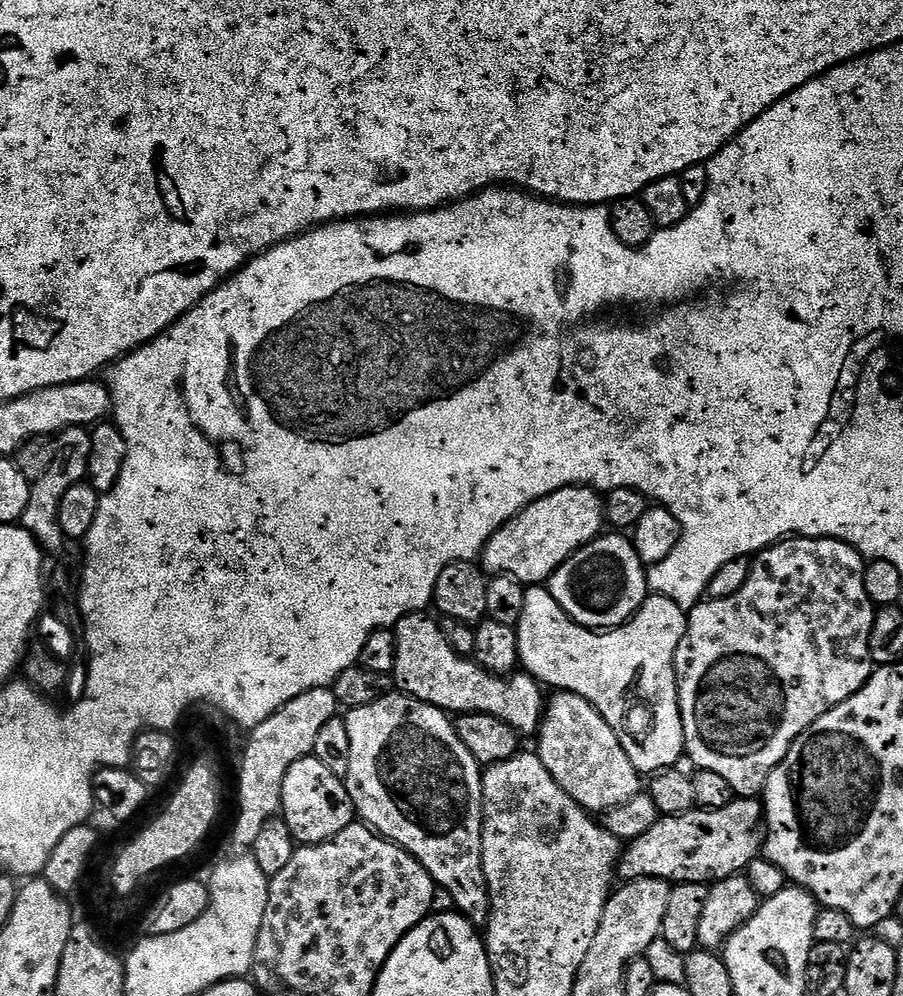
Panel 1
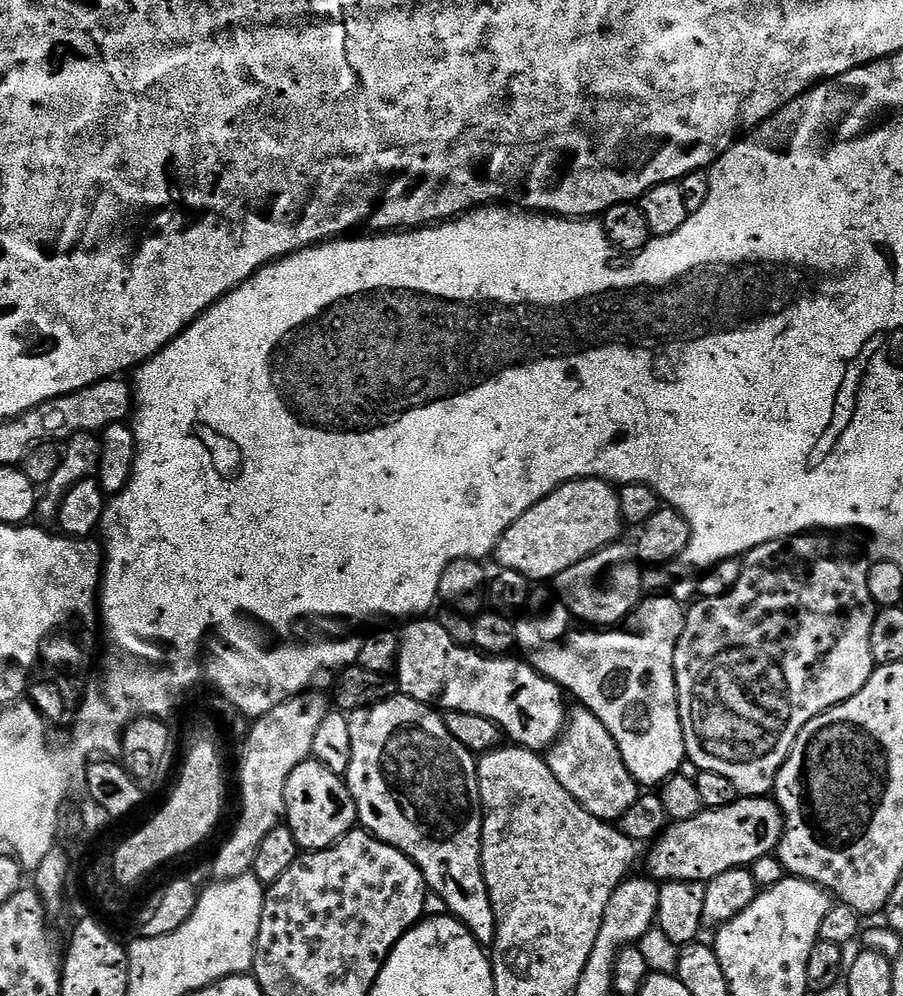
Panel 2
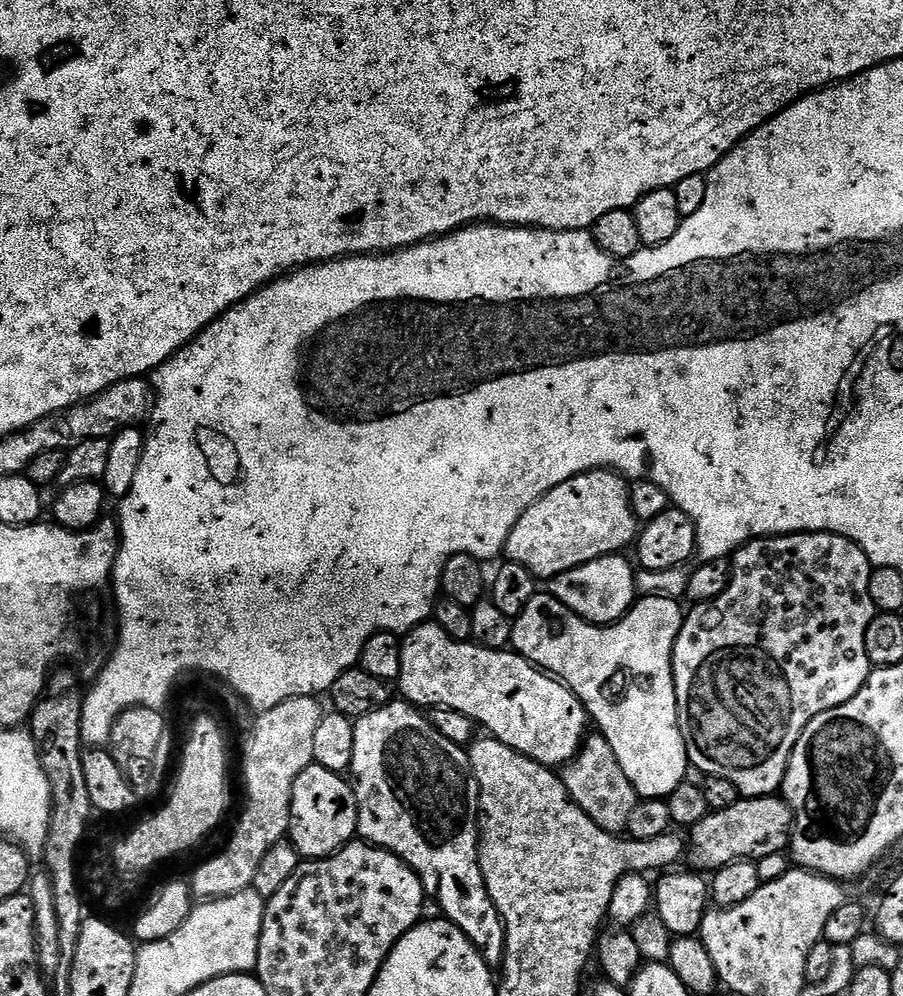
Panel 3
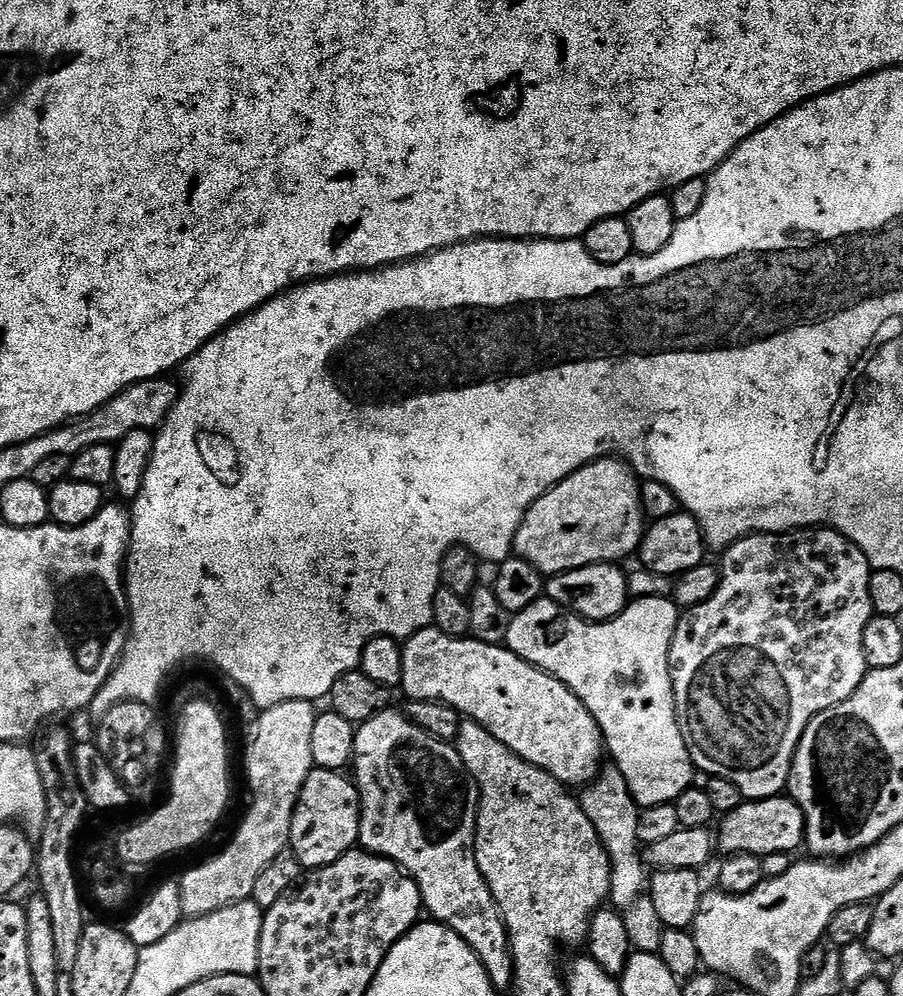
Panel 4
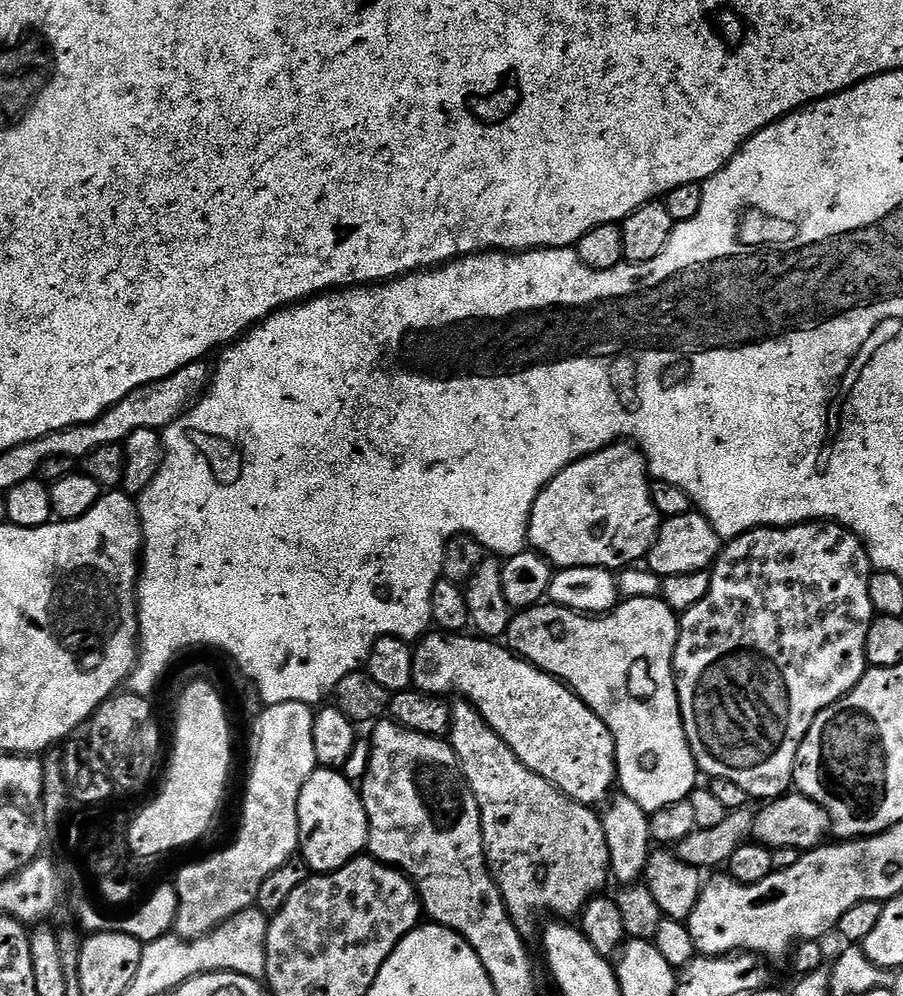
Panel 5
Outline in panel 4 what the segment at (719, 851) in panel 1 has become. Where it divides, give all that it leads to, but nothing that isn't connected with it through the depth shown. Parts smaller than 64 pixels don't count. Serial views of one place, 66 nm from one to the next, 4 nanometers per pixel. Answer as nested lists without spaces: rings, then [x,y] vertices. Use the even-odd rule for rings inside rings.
[[[788,794],[771,796],[765,800],[748,800],[740,804],[738,810],[727,813],[719,824],[718,848],[721,853],[723,851],[724,854],[748,852],[752,856],[761,858],[775,852],[792,854],[795,853],[795,848],[803,849],[804,831],[808,829],[804,812]]]

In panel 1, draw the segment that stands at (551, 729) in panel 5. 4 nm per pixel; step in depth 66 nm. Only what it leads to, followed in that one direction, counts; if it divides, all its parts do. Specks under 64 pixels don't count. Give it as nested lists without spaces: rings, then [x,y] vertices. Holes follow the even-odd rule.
[[[409,614],[394,625],[398,642],[394,680],[399,691],[449,714],[485,712],[494,718],[502,718],[502,722],[510,722],[521,737],[535,737],[546,707],[545,689],[540,681],[527,674],[492,675],[475,659],[458,655],[444,637],[439,623],[424,615],[428,614]]]

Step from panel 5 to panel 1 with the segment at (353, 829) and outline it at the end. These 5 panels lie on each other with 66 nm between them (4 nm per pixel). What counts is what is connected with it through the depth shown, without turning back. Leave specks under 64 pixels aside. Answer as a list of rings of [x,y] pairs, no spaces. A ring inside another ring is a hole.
[[[314,755],[304,756],[290,770],[286,770],[286,782],[282,782],[280,799],[282,819],[288,823],[297,845],[321,844],[334,834],[342,834],[346,826],[357,819],[356,808],[348,793],[348,785],[331,770],[326,770]]]

